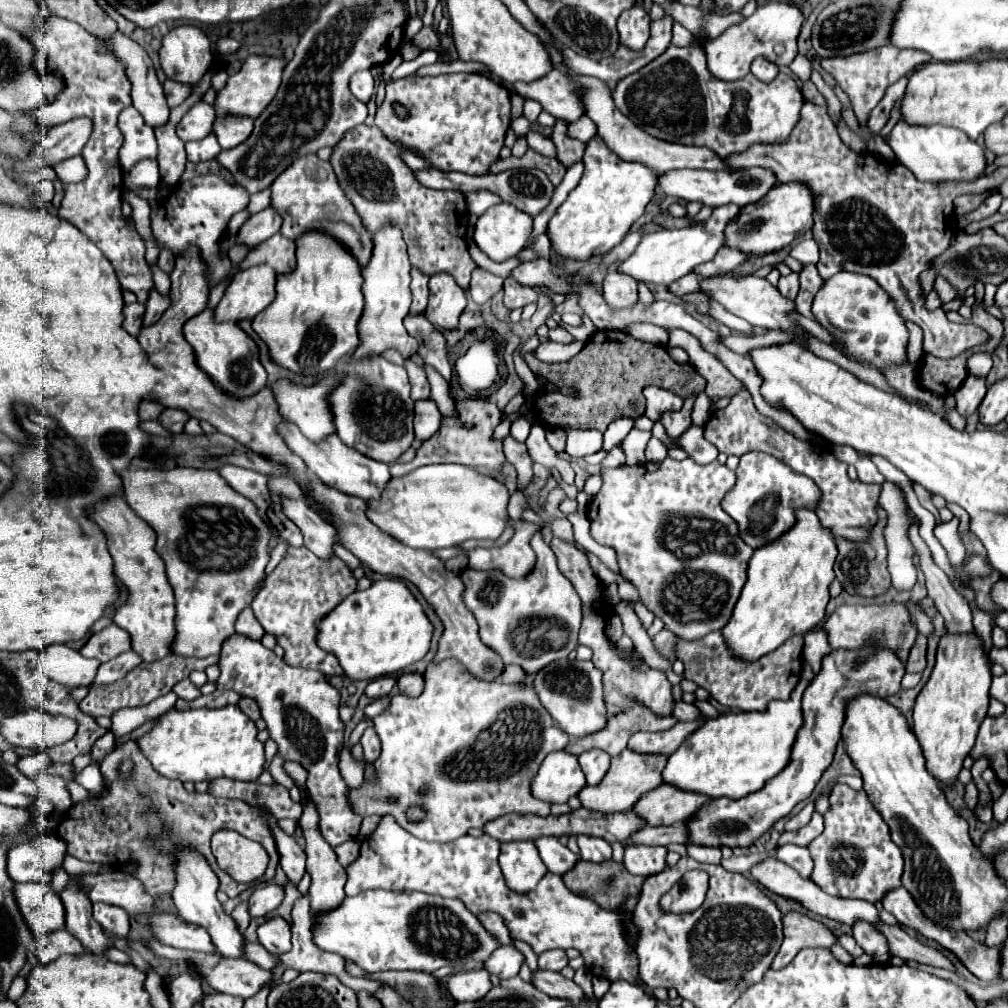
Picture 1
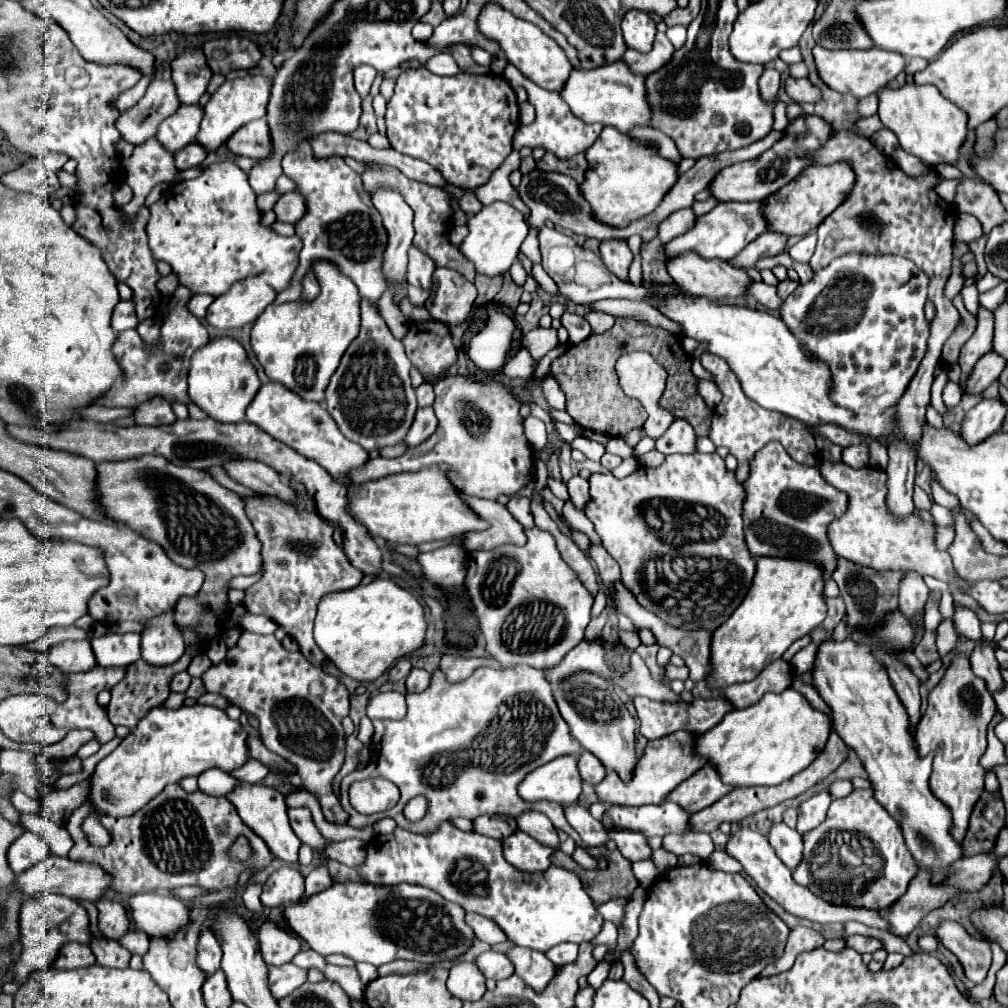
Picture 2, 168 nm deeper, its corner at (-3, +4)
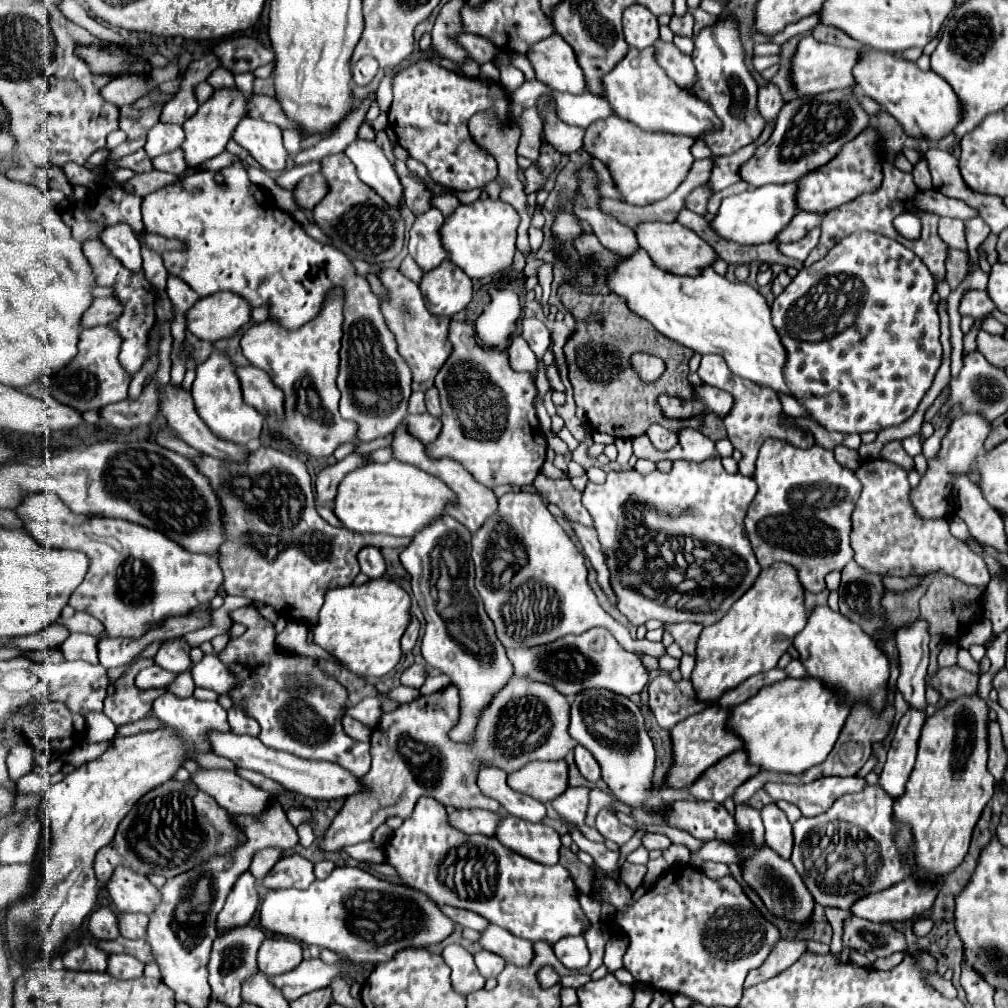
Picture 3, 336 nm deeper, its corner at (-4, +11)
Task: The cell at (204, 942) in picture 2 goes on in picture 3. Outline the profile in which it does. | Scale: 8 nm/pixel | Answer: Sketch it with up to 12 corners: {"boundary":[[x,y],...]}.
{"boundary":[[244,872],[216,920],[218,934],[250,924],[258,906]]}

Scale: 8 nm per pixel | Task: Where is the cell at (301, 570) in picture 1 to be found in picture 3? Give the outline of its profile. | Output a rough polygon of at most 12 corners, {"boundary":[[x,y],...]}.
{"boundary":[[306,462],[194,464],[224,500],[222,588],[318,624],[357,554],[411,537],[330,526]]}

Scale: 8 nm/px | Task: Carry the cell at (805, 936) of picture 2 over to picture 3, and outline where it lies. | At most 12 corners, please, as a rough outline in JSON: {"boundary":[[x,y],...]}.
{"boundary":[[782,938],[766,962],[746,976],[748,986],[776,976],[806,952],[806,940]]}

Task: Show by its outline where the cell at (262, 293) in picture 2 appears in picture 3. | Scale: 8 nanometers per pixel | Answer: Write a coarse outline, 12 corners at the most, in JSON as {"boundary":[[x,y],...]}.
{"boundary":[[240,294],[204,296],[186,314],[188,330],[210,342],[250,322]]}

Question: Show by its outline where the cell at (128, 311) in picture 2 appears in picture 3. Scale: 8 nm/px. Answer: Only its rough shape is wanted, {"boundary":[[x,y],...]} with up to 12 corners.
{"boundary":[[116,296],[96,298],[84,328],[112,324],[124,312]]}

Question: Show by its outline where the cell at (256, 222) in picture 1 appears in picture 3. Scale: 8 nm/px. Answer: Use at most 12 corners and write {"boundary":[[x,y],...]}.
{"boundary":[[322,174],[306,176],[292,190],[294,202],[312,210],[328,192]]}

